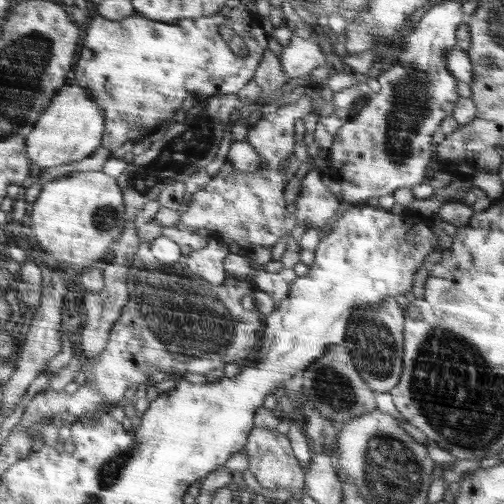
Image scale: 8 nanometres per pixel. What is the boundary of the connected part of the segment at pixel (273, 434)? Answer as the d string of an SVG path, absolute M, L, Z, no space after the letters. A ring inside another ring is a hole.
M255 427L250 431L243 450L246 450L246 454L248 454L248 470L252 472L262 488L286 489L292 494L301 491L305 494L305 471L294 454L288 436L280 433L277 429Z

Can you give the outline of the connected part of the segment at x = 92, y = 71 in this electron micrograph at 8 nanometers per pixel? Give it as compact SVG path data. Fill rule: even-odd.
M241 4L233 8L224 6L212 16L180 19L175 23L150 20L138 14L119 21L93 18L86 25L86 38L73 78L82 87L86 87L94 96L96 104L102 107L106 116L102 144L112 151L123 146L126 140L134 141L134 138L140 138L152 128L157 129L173 119L176 110L182 107L186 98L194 98L200 104L216 94L234 94L244 88L253 78L264 52L268 52L268 37L268 33L260 26L260 18ZM221 24L230 26L244 40L248 49L246 56L234 54L224 42L219 32Z

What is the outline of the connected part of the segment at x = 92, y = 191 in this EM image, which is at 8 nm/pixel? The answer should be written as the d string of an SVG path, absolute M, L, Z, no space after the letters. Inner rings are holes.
M102 171L70 173L44 184L40 196L29 210L35 248L40 254L70 266L82 264L87 270L92 266L90 262L104 256L108 246L125 228L124 192L116 178Z

